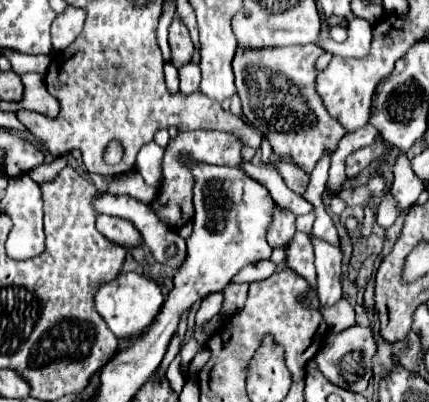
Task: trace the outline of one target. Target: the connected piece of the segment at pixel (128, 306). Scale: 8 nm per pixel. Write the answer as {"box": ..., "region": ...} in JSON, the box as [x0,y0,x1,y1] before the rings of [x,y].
{"box":[97,272,165,342],"region":[[[121,272],[121,276],[117,276],[115,280],[103,284],[103,288],[99,288],[97,296],[97,312],[103,316],[103,320],[107,322],[109,330],[123,342],[137,342],[141,338],[141,334],[145,334],[145,330],[155,322],[157,314],[161,312],[161,306],[165,302],[165,296],[161,294],[161,288],[157,286],[157,282],[135,274],[135,272]]]}

